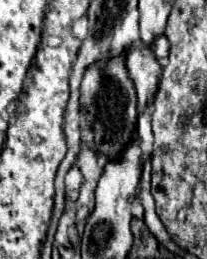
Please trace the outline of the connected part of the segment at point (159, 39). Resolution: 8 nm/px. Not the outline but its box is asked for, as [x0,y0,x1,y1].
[149,34,169,58]

